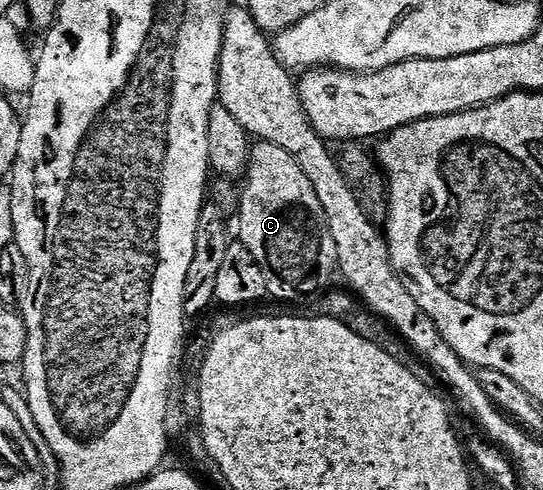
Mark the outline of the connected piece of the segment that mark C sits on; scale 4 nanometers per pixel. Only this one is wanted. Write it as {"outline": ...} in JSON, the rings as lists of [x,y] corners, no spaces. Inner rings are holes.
{"outline":[[[257,141],[252,146],[247,178],[248,183],[240,194],[238,240],[250,248],[250,256],[258,260],[266,276],[269,295],[281,303],[319,295],[329,285],[332,274],[334,278],[337,273],[336,249],[334,236],[330,236],[326,224],[326,212],[322,212],[318,196],[314,196],[314,184],[310,184],[306,172],[302,172],[302,164],[298,164],[286,148]]]}

